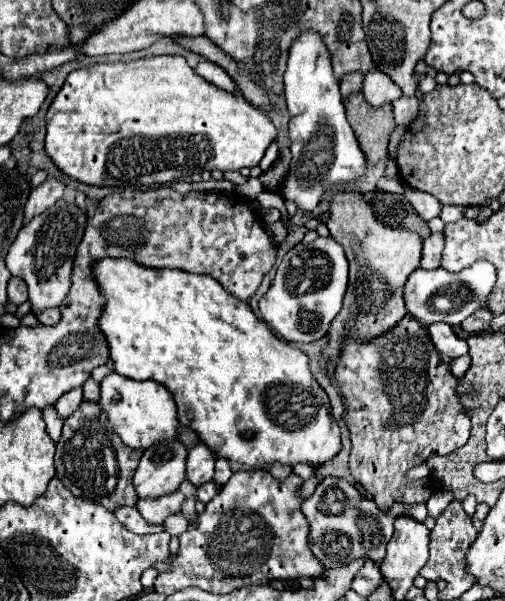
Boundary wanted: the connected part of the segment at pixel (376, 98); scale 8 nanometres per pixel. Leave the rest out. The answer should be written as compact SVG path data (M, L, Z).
M371 72L365 76L363 80L363 88L361 88L365 100L373 106L373 108L379 108L387 102L393 102L397 98L403 96L401 88L383 72Z

